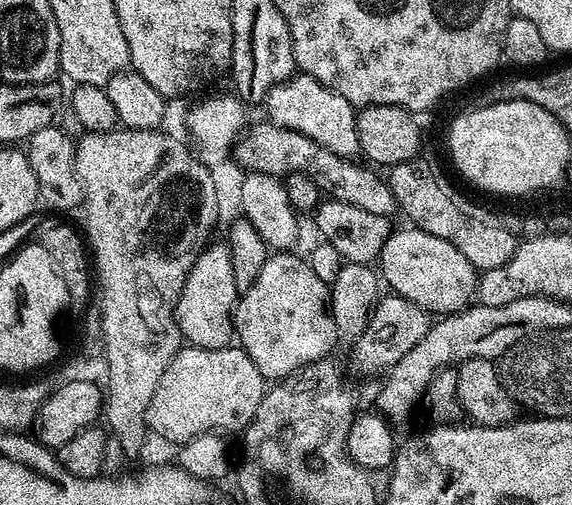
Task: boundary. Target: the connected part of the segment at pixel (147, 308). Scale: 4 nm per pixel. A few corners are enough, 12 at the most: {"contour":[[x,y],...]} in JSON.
{"contour":[[154,130],[84,133],[106,429],[143,450],[175,305],[219,218]]}

